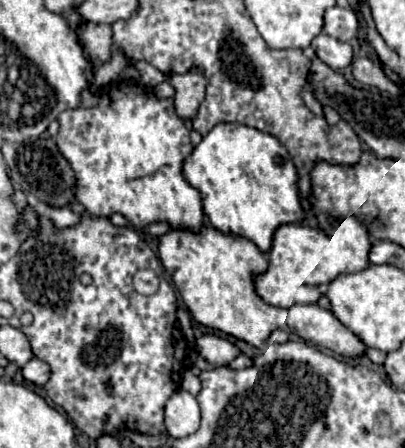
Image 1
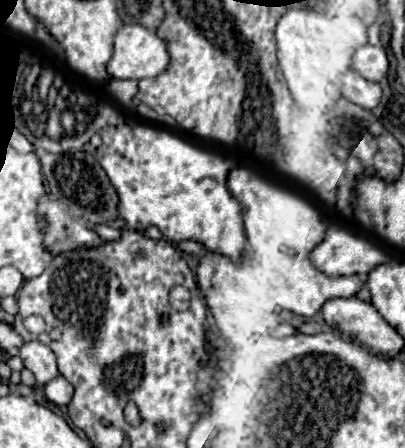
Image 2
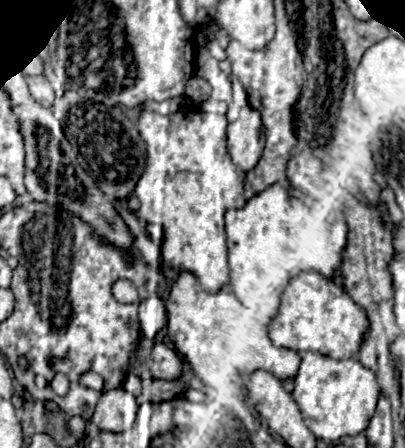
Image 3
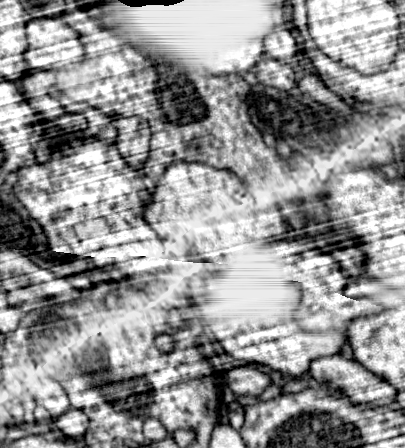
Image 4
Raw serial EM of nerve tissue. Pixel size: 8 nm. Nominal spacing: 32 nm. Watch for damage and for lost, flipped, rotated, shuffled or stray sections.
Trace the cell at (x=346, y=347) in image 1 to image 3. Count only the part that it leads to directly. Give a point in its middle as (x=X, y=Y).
(x=278, y=409)

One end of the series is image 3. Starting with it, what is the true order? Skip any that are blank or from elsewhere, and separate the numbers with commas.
3, 4, 2, 1

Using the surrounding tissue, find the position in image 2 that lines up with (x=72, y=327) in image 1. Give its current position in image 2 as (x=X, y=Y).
(x=100, y=346)

